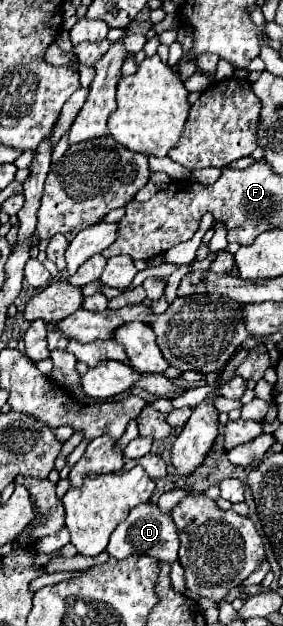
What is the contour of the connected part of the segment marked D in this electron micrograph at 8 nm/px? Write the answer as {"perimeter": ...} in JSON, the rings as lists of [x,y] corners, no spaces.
{"perimeter":[[[145,502],[141,506],[135,506],[129,516],[117,526],[117,530],[113,532],[107,552],[109,556],[121,560],[127,558],[129,554],[149,554],[157,560],[169,562],[173,564],[177,560],[177,550],[179,550],[179,538],[177,538],[177,528],[173,524],[171,514],[165,514],[159,510],[157,504]]]}

